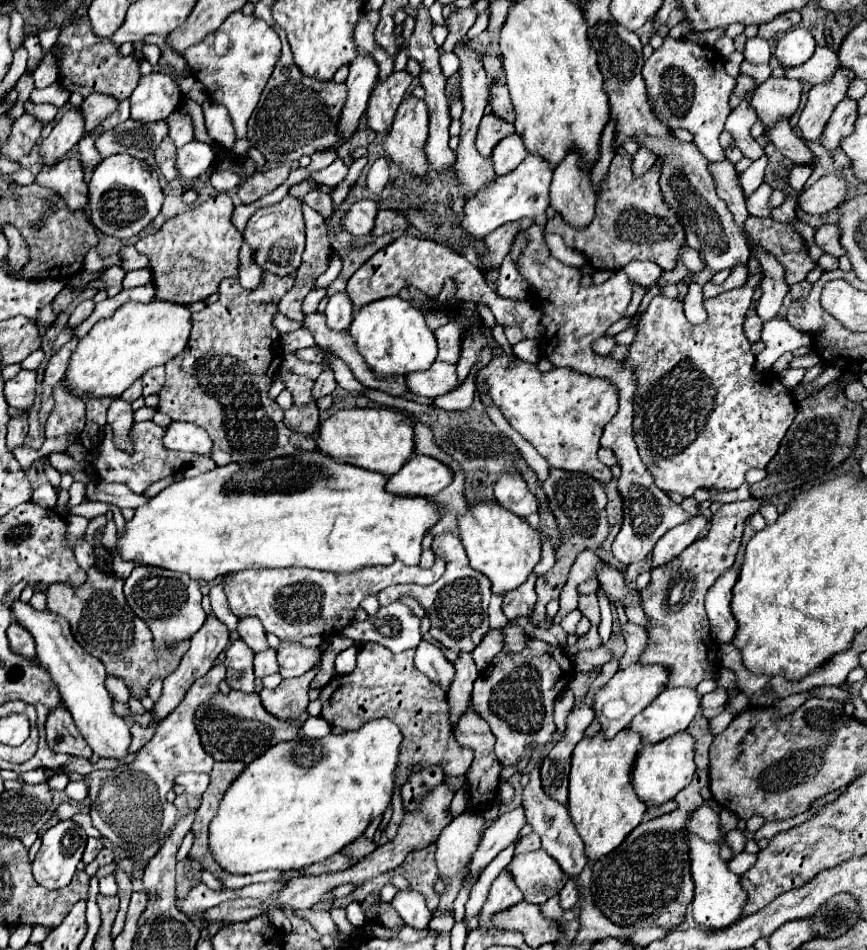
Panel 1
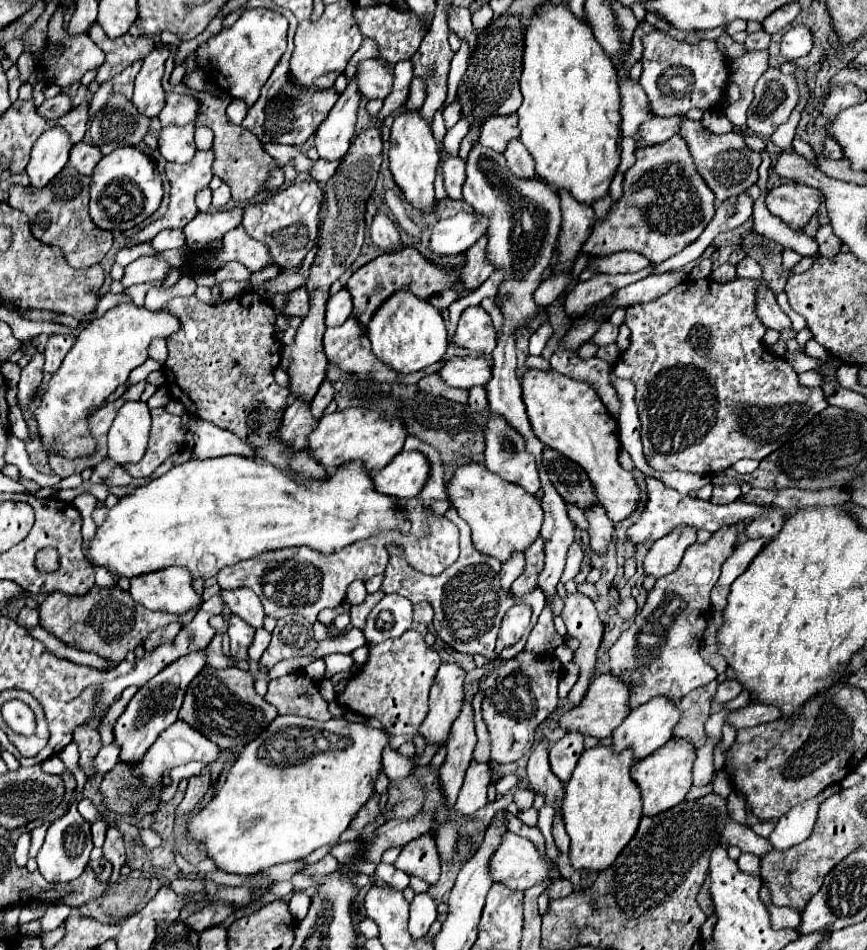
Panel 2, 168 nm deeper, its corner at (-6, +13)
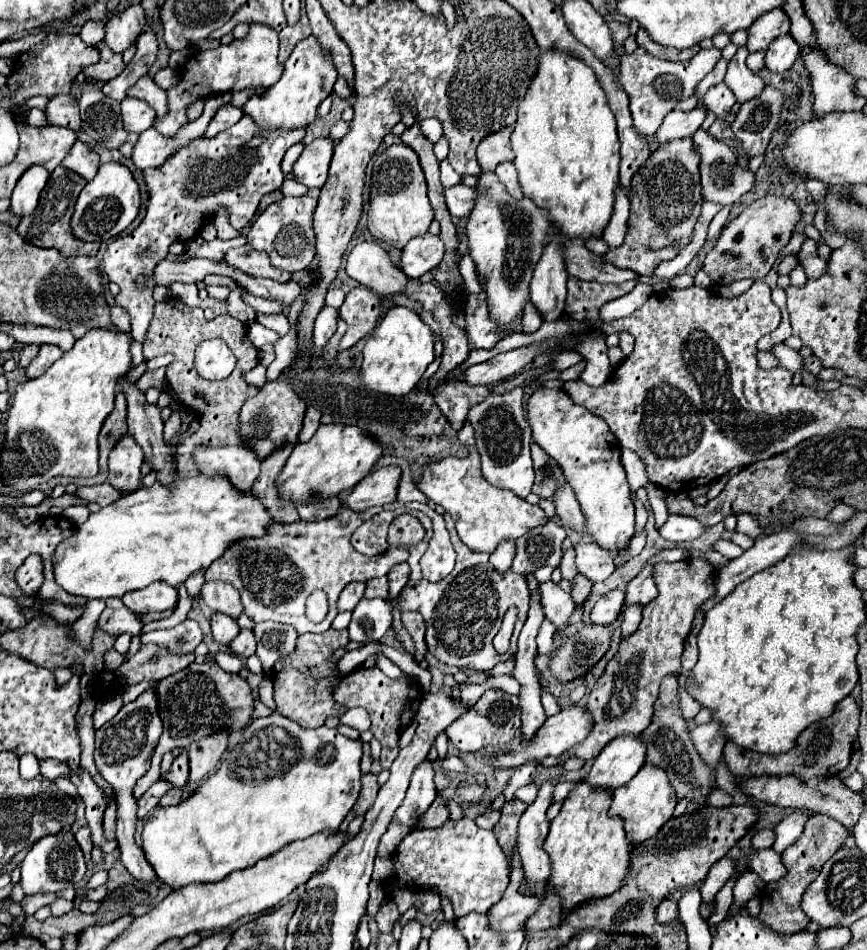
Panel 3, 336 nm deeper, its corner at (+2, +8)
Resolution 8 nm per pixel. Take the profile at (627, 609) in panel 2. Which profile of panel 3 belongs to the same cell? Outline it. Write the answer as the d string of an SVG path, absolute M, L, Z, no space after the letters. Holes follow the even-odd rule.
M620 590L608 592L606 596L602 596L594 604L592 614L590 614L592 622L594 624L604 624L604 626L612 624L620 616L620 612L622 612L622 604L624 604L624 592L620 592Z

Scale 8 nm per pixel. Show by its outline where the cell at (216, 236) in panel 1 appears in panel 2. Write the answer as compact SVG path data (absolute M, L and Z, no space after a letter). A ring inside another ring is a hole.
M236 227L232 231L228 231L222 237L222 249L206 253L206 257L212 259L214 269L220 269L222 265L226 265L228 261L240 261L242 265L246 265L246 269L250 271L260 271L266 265L276 265L274 259L270 257L270 251L264 243L250 239L250 235L246 235L244 227Z

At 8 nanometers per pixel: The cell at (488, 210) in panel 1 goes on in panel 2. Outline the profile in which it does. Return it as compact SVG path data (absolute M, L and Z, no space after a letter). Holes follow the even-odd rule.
M458 213L440 219L430 233L430 251L434 255L458 255L472 247L486 231L488 219L476 213Z

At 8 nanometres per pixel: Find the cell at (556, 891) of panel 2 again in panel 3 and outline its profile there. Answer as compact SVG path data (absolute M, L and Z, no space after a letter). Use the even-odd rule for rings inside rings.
M516 845L512 859L510 884L506 890L506 896L498 904L494 904L494 908L490 908L490 924L496 930L522 930L528 918L534 916L536 910L542 906L542 898L522 896L518 892L524 871Z

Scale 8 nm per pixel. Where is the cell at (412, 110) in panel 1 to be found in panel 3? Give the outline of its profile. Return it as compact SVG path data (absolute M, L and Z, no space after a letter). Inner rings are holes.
M404 142L388 146L376 160L372 172L372 192L370 192L370 212L368 230L384 242L396 242L396 248L404 248L414 236L426 234L434 218L434 210L426 196L426 180L420 168L418 154Z

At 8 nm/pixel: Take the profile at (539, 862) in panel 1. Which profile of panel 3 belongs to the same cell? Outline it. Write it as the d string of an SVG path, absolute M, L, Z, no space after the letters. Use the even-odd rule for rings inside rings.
M462 818L458 822L444 822L434 830L414 830L396 848L394 872L384 882L394 888L430 888L446 894L452 900L454 916L462 918L468 912L488 912L510 884L508 856L500 848L494 832L480 830L474 820Z

